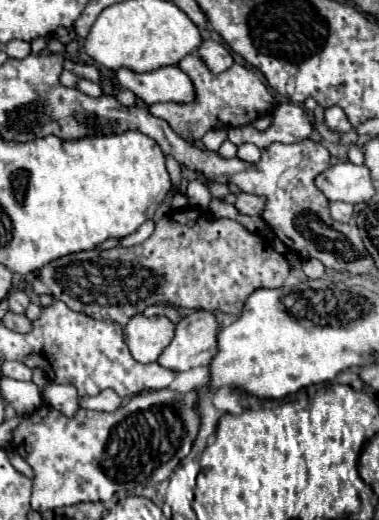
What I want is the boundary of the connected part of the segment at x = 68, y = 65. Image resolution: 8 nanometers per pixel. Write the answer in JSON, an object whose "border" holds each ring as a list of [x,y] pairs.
{"border":[[[66,60],[66,62],[64,62],[64,68],[70,70],[72,74],[76,74],[78,78],[86,78],[86,80],[90,80],[90,82],[98,82],[98,84],[100,84],[100,72],[98,72],[98,68],[92,66],[92,64],[78,64],[78,62],[74,62],[74,60]]]}

